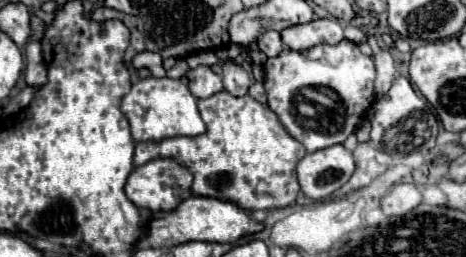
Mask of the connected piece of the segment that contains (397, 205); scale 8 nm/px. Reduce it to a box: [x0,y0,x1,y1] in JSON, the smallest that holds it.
[381,183,423,215]

